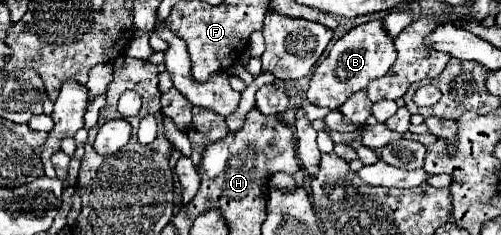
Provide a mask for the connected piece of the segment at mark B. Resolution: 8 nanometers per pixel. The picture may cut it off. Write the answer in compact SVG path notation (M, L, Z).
M372 20L366 24L360 24L346 32L332 48L326 60L314 70L310 88L306 92L308 102L314 106L326 106L330 110L340 108L348 96L356 94L358 90L364 90L370 80L376 80L392 68L396 60L396 48L392 36L384 30L380 20Z

